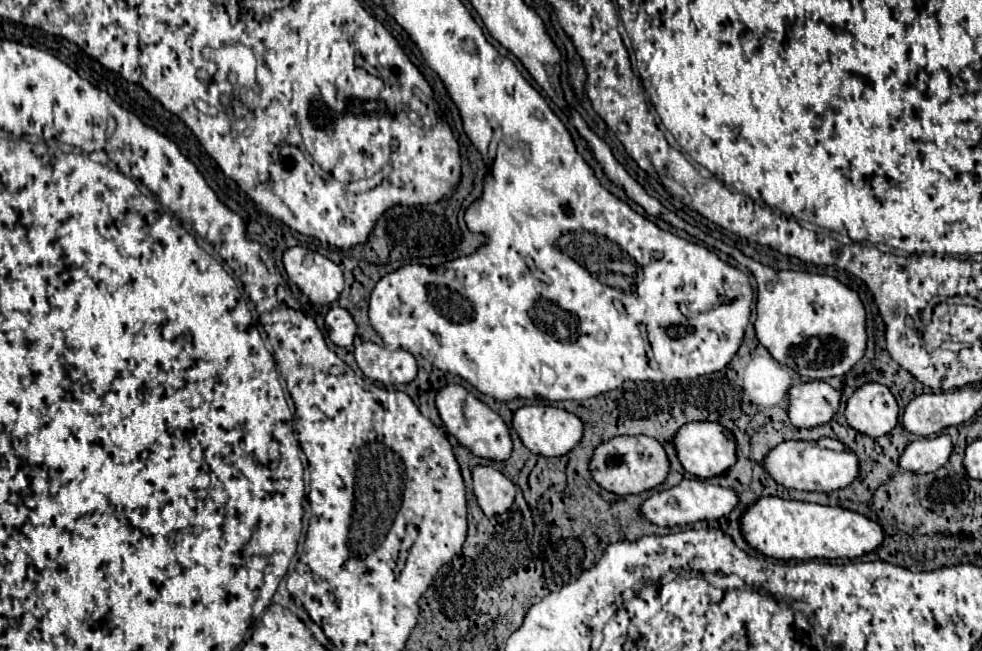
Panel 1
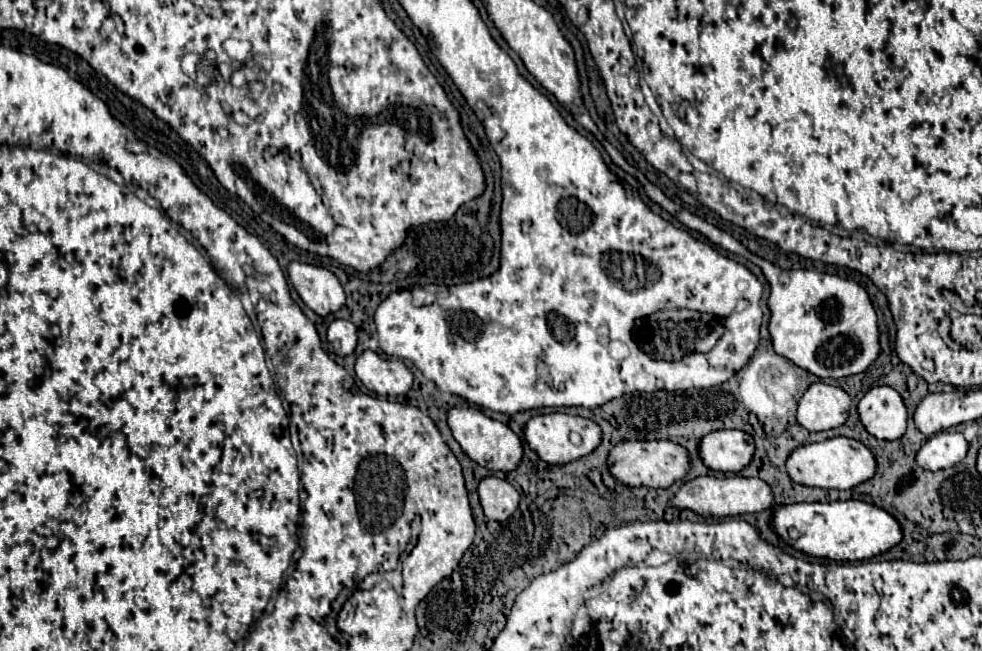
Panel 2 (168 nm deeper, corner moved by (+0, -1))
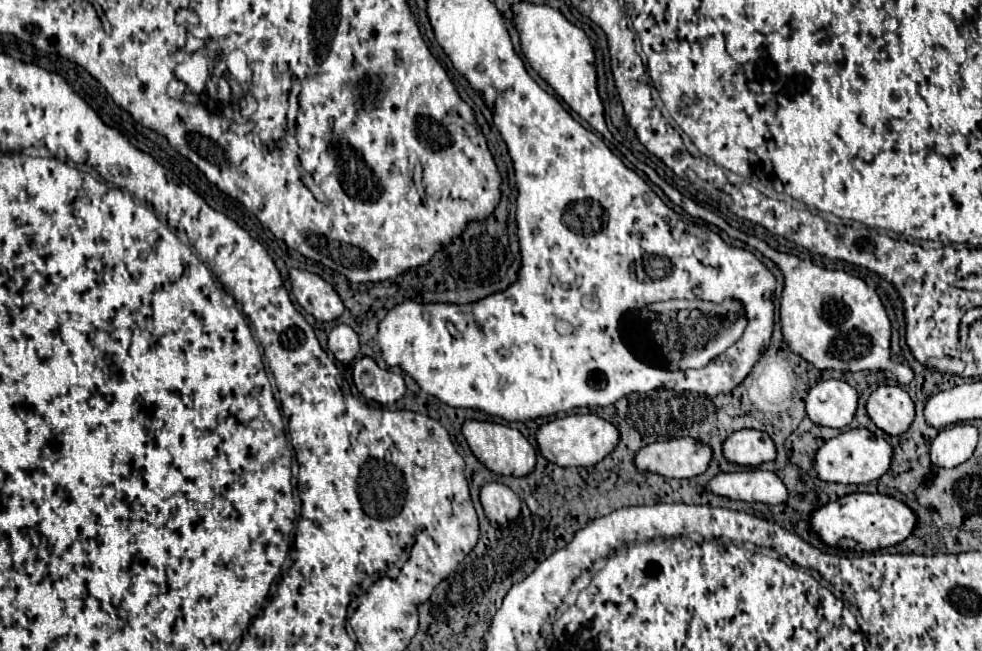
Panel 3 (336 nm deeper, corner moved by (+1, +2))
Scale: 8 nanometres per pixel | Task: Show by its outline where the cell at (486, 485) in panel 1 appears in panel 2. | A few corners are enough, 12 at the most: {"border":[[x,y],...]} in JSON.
{"border":[[488,475],[478,495],[484,515],[508,519],[520,501],[506,479]]}

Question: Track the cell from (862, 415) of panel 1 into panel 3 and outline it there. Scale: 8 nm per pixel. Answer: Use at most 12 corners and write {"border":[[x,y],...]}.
{"border":[[879,386],[869,418],[887,434],[903,434],[915,404],[899,386]]}

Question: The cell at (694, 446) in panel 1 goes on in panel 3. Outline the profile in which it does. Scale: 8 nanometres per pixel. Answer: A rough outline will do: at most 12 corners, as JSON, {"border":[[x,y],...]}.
{"border":[[739,430],[723,454],[741,466],[775,460],[767,432]]}

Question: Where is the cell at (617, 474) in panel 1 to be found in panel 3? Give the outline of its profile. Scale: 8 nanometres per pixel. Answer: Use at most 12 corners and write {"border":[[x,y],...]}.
{"border":[[695,438],[655,442],[637,452],[639,470],[693,478],[711,448]]}

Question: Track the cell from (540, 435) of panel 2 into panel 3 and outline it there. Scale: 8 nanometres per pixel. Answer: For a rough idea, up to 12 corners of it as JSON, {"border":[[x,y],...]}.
{"border":[[573,414],[537,430],[557,466],[593,466],[615,450],[619,430]]}

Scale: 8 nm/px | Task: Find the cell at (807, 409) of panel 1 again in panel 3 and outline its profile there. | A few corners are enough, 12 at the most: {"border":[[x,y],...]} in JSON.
{"border":[[821,380],[807,396],[807,416],[845,428],[859,394],[843,380]]}

